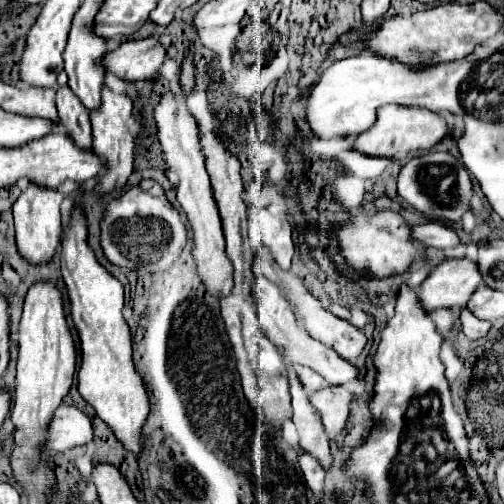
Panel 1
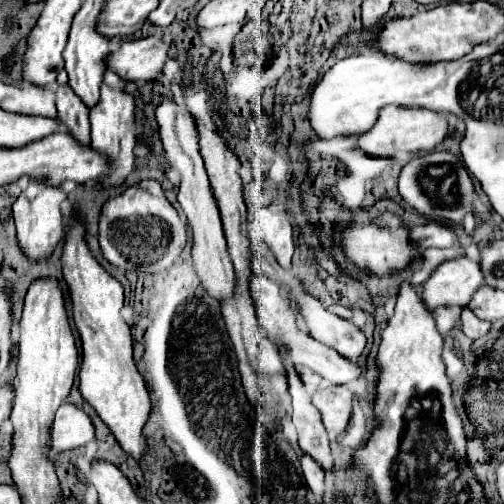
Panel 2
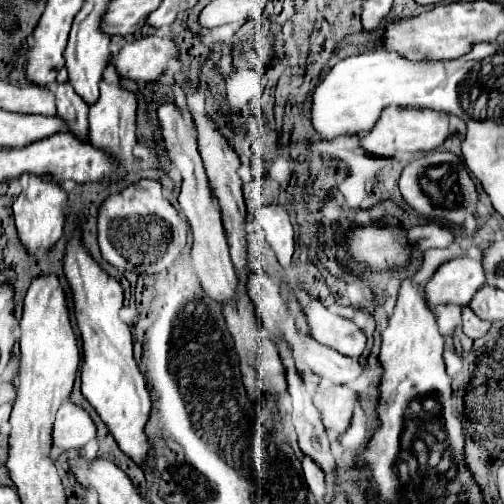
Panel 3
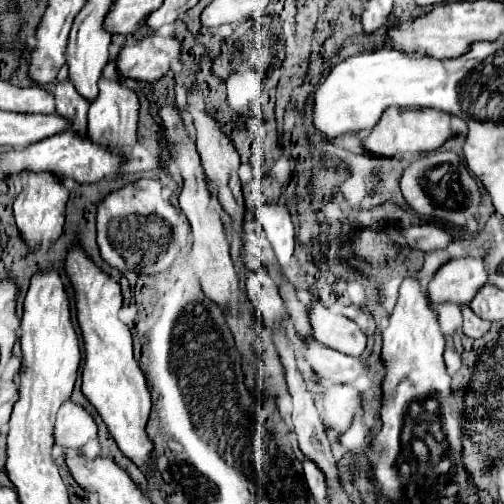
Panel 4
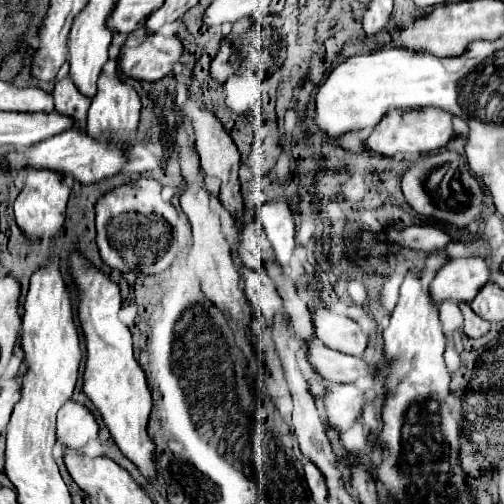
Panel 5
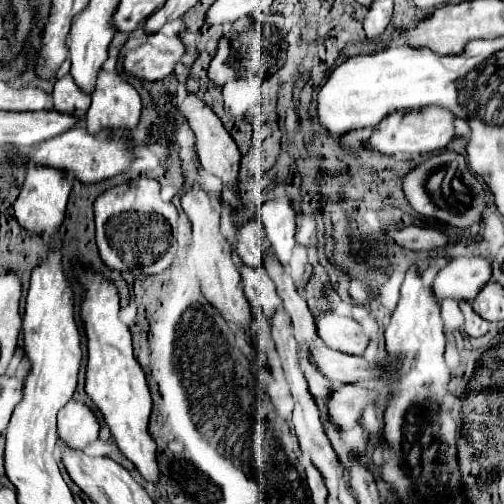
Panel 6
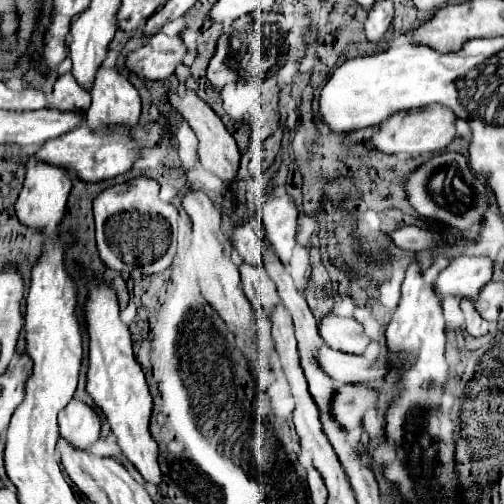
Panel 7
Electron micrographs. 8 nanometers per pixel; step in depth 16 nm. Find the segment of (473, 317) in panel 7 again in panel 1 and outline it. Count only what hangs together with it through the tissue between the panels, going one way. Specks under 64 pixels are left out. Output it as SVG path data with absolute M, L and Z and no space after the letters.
M462 310L460 320L462 320L462 332L464 332L470 340L484 338L484 336L488 334L488 330L490 330L490 322L476 318L476 316L474 316L472 312L468 312L468 310Z

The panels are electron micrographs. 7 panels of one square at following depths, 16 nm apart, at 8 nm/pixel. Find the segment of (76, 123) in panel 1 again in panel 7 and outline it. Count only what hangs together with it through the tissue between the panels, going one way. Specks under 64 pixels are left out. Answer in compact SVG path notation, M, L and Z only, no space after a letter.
M68 72L54 84L54 108L60 112L72 112L72 108L80 108L80 112L86 112L90 104L90 96L86 90L82 90L74 76Z

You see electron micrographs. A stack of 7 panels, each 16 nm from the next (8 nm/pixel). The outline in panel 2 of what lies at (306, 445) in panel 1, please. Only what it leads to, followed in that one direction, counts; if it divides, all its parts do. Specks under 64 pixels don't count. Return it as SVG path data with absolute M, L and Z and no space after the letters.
M292 370L288 375L288 384L292 408L294 408L292 422L300 436L300 448L312 458L316 458L322 464L322 468L330 470L332 456L330 456L330 446L328 446L328 434L322 426L318 410L310 402L312 394L304 388L299 376L292 373Z

